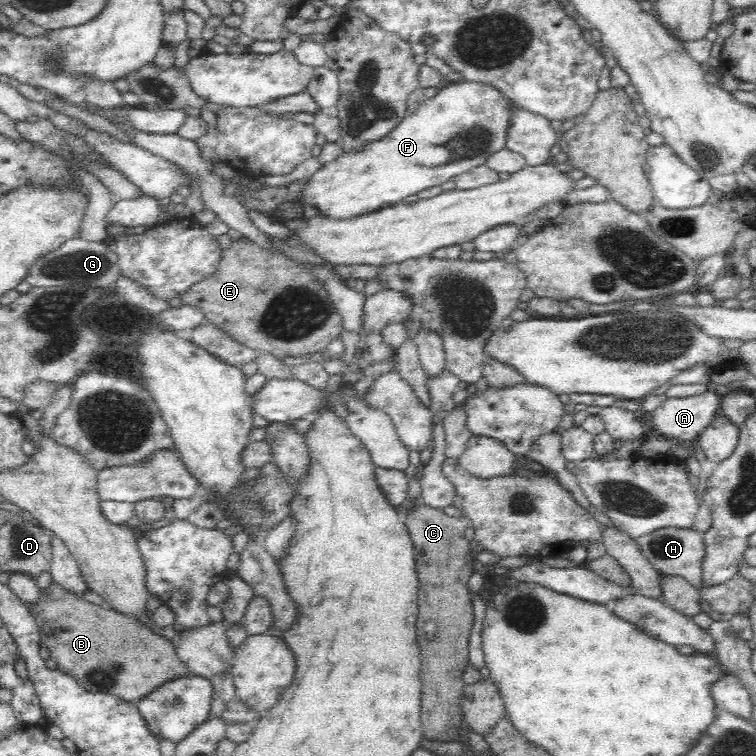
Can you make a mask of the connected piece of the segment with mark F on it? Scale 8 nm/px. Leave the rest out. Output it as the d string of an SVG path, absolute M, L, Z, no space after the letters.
M464 80L450 82L450 86L445 86L425 100L417 110L408 112L402 122L382 140L344 151L335 161L321 166L310 177L310 182L296 201L311 204L326 217L338 220L360 217L404 202L406 197L440 186L475 166L485 164L489 155L504 149L513 106L511 99L494 85Z

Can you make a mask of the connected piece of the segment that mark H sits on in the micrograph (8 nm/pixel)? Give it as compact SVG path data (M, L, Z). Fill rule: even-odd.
M665 528L645 534L636 540L646 560L662 575L681 576L700 594L703 588L702 560L704 533L692 529Z

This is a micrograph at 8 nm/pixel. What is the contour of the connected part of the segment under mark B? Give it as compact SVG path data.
M56 583L48 590L40 590L38 602L26 604L36 621L41 643L46 646L49 657L57 662L57 669L71 676L80 686L90 691L113 694L129 703L137 703L170 679L190 675L177 655L175 641L172 643L161 634L156 634L141 622L128 618L112 608L92 604L79 594L66 591Z

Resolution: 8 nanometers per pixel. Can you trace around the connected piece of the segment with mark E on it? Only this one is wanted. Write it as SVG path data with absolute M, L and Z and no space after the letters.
M242 237L221 252L218 268L210 278L196 282L180 296L182 305L201 308L206 322L218 326L220 331L240 345L257 352L268 352L278 359L304 358L306 355L324 352L336 338L340 338L343 321L330 303L329 293L323 289L322 283L301 266L302 263L288 258L282 251L264 250Z

